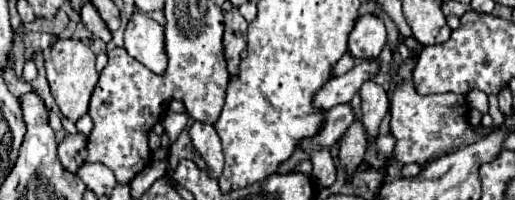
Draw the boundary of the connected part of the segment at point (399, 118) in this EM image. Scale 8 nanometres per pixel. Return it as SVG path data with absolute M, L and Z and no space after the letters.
M408 57L400 63L398 75L402 81L396 85L392 93L392 119L390 119L390 135L396 139L394 145L394 159L402 165L418 163L426 165L432 159L442 157L444 153L452 153L456 149L462 149L470 143L480 141L484 135L488 135L492 129L486 127L474 127L468 121L468 103L464 95L454 93L440 93L440 95L418 95L412 83L412 71L416 67L416 59Z

